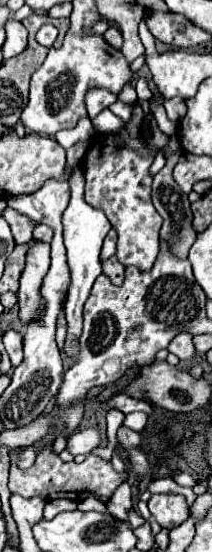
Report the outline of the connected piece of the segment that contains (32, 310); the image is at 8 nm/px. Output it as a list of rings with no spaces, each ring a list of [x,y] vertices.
[[[34,242],[28,256],[26,256],[26,268],[20,278],[20,290],[18,290],[18,316],[22,324],[28,324],[30,320],[38,320],[38,312],[42,312],[42,280],[50,268],[50,244]]]

